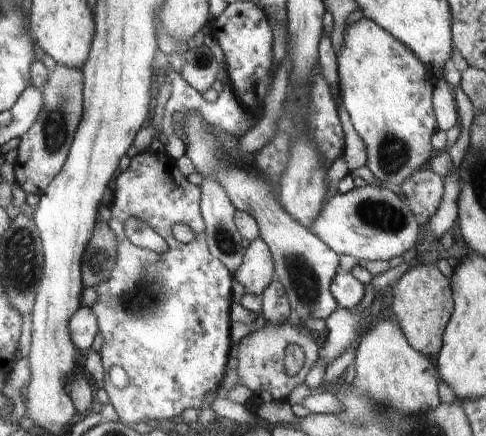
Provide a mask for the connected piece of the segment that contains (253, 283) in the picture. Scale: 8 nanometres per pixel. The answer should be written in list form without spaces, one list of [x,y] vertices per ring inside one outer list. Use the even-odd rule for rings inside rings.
[[[260,237],[250,242],[245,250],[243,262],[235,277],[244,286],[245,293],[254,296],[262,296],[275,278],[272,254]]]

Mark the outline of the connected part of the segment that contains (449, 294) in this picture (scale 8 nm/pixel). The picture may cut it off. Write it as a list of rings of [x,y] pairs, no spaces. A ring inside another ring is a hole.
[[[424,264],[410,267],[391,287],[392,310],[400,330],[413,348],[430,356],[436,356],[443,348],[443,334],[455,310],[454,291],[449,280],[437,264]]]

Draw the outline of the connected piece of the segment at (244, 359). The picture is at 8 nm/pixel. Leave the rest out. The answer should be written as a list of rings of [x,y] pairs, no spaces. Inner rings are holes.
[[[288,321],[284,322],[282,326],[274,326],[270,322],[265,322],[265,326],[262,326],[261,330],[247,335],[239,341],[240,360],[238,362],[240,362],[240,366],[238,366],[238,370],[240,370],[240,384],[252,392],[251,397],[256,398],[256,406],[260,406],[264,402],[272,402],[272,400],[284,400],[294,390],[296,384],[304,382],[308,372],[316,364],[316,358],[318,358],[316,340],[310,336],[310,333],[306,334],[306,332],[290,326]],[[290,344],[300,346],[305,356],[303,366],[294,376],[288,376],[286,368],[284,368],[284,354]]]

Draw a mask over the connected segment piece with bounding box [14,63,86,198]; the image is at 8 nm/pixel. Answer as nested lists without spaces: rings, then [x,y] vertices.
[[[56,63],[56,68],[50,70],[48,84],[42,90],[46,96],[46,106],[38,122],[21,138],[19,156],[14,165],[16,182],[28,194],[38,194],[44,198],[48,195],[51,182],[64,170],[80,125],[83,124],[86,110],[84,69],[78,70]]]

